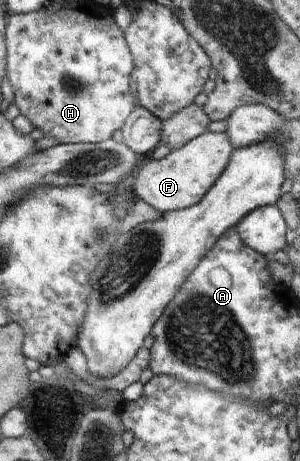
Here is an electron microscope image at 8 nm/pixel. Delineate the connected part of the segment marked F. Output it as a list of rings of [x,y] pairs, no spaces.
[[[206,131],[166,157],[144,163],[134,175],[134,193],[162,214],[196,205],[222,175],[234,150],[226,132]]]

